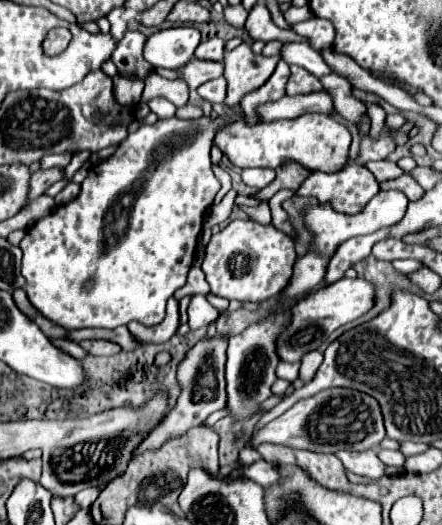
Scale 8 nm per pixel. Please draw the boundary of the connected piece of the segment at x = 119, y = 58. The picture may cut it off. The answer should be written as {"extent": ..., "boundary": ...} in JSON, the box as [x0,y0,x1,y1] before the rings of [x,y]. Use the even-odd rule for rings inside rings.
{"extent":[111,32,153,80],"boundary":[[[127,32],[117,44],[111,60],[115,62],[121,76],[143,80],[153,70],[153,66],[149,66],[147,60],[141,56],[145,40],[147,38],[141,32]]]}

